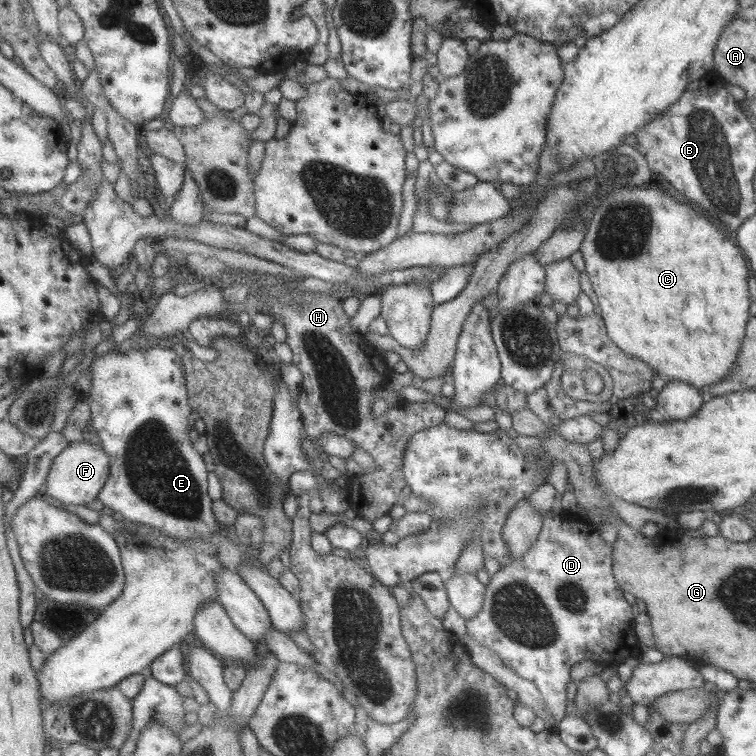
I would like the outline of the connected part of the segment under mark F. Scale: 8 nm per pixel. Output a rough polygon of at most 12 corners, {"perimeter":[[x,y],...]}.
{"perimeter":[[73,442],[49,468],[45,492],[87,506],[109,480],[109,453]]}

